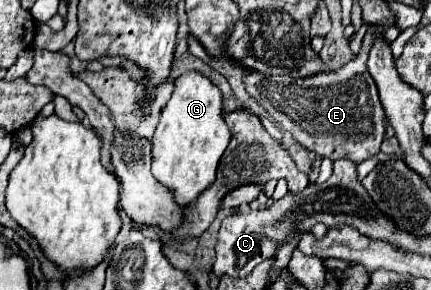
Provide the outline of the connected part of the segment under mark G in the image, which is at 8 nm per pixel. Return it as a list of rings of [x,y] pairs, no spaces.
[[[186,71],[174,83],[174,91],[162,109],[154,133],[154,177],[174,191],[180,205],[190,205],[212,181],[222,153],[230,141],[230,131],[222,117],[222,91],[200,71]]]

